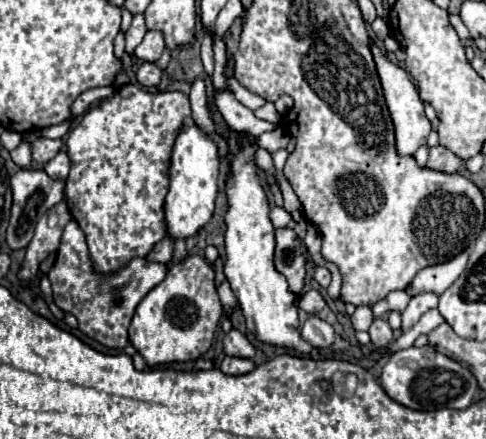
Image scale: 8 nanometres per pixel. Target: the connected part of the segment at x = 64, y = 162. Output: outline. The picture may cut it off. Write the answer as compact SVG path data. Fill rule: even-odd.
M62 149L54 159L50 159L50 161L44 165L44 171L50 175L50 179L64 181L66 175L70 173L70 157L66 155L66 151Z

